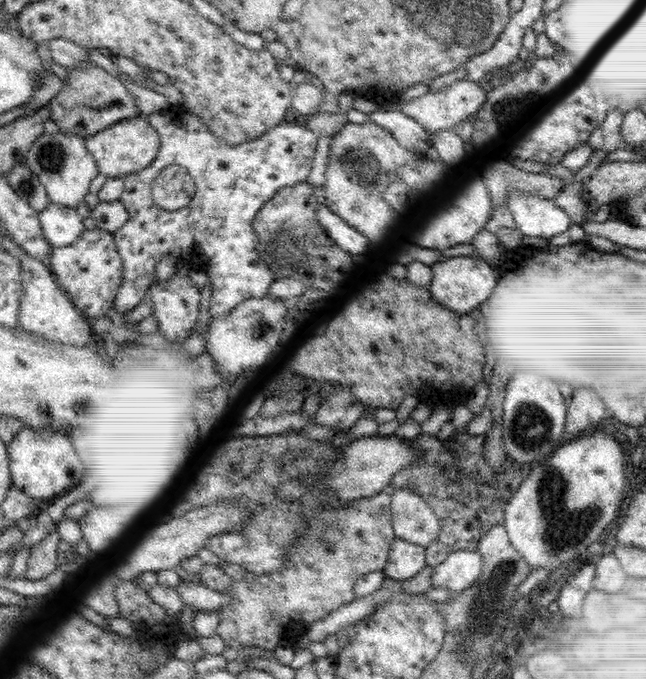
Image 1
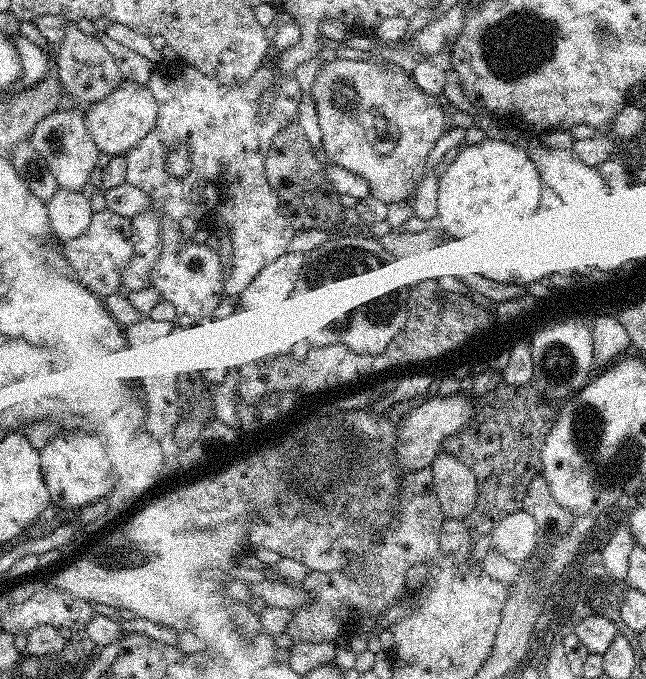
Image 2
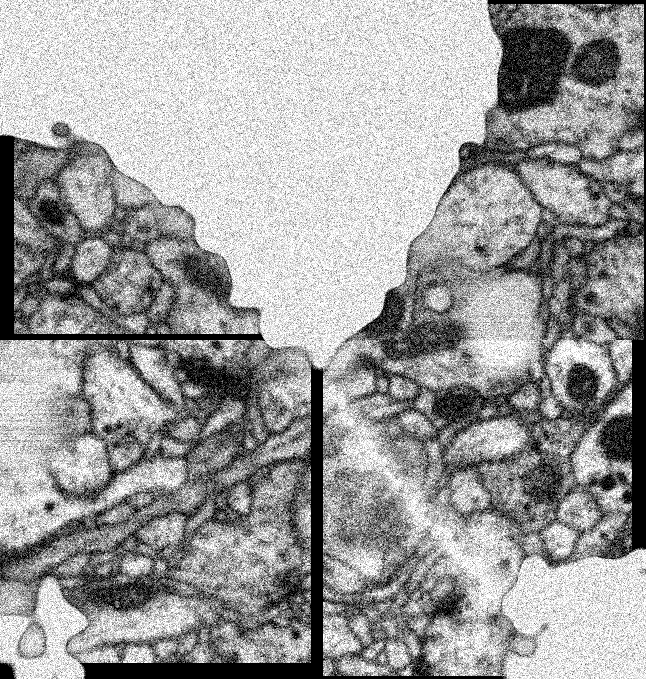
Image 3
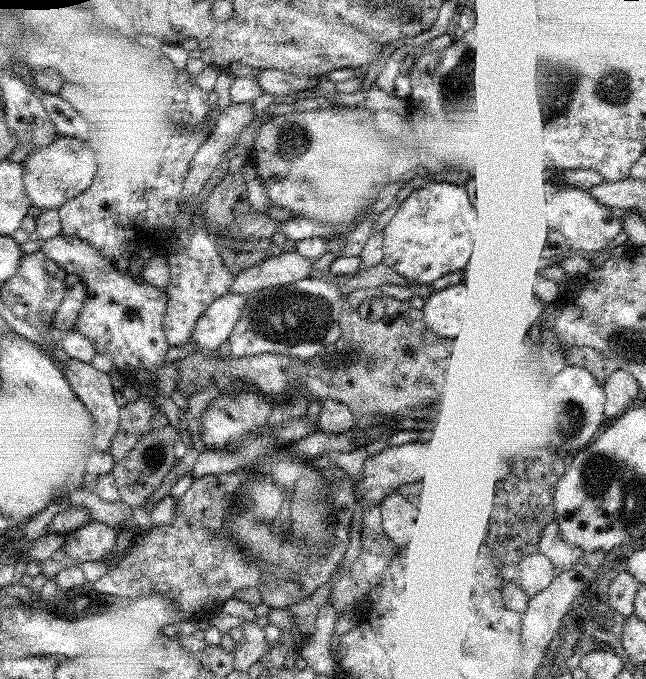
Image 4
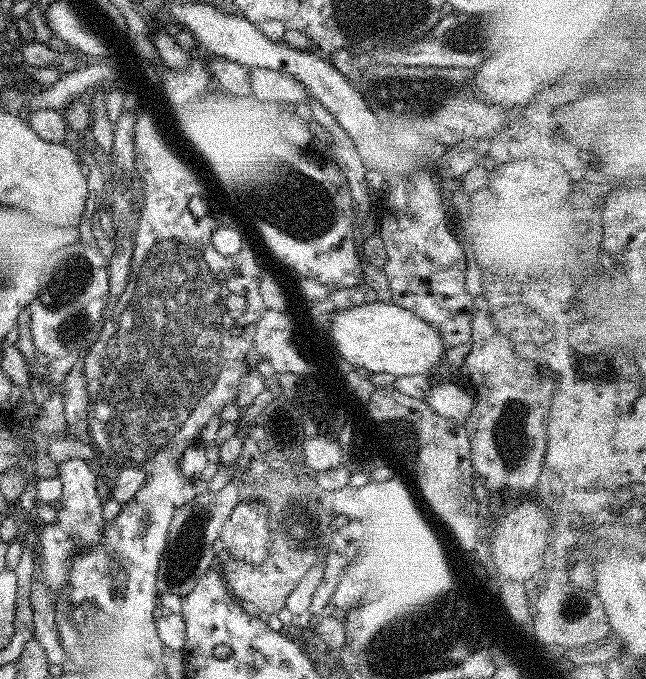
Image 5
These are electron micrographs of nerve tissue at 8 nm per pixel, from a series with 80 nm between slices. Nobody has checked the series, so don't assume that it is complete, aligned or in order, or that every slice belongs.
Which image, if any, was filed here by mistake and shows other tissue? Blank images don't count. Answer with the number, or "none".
5

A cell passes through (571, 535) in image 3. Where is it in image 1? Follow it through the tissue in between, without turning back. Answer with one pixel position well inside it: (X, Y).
(460, 570)

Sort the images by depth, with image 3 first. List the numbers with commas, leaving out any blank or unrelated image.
3, 4, 2, 1

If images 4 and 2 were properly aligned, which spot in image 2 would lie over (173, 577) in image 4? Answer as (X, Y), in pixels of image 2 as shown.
(203, 518)

